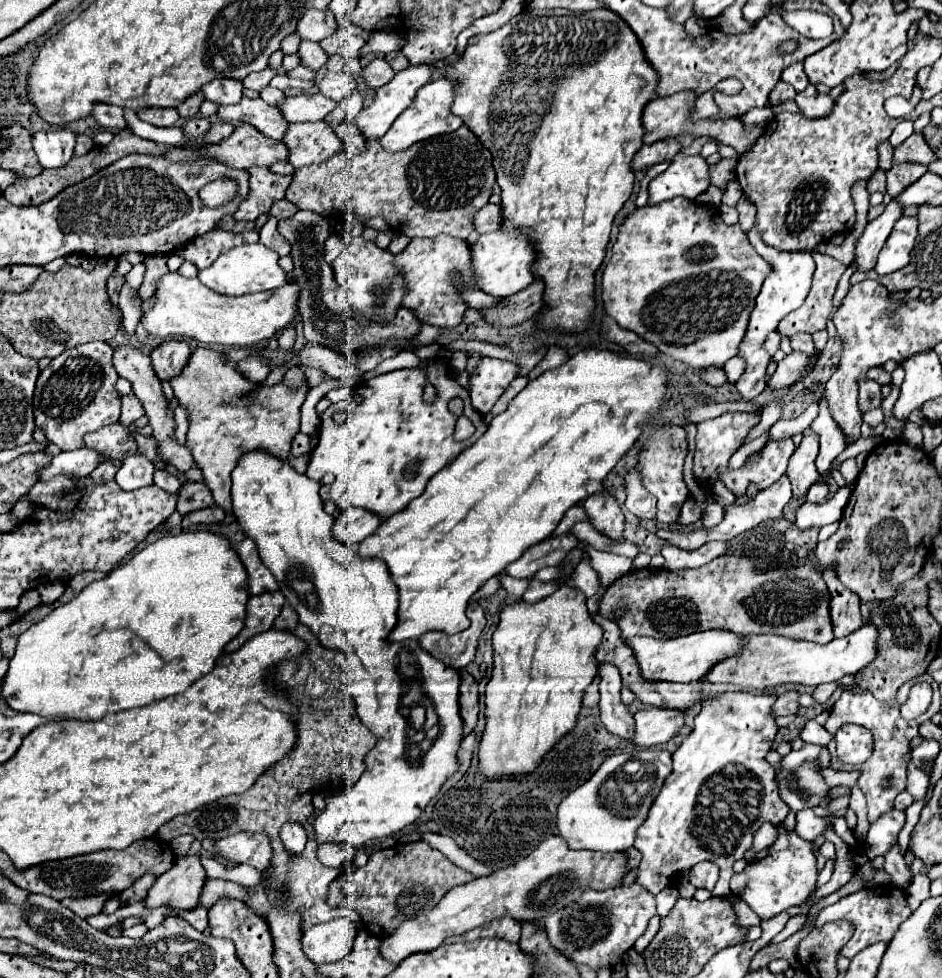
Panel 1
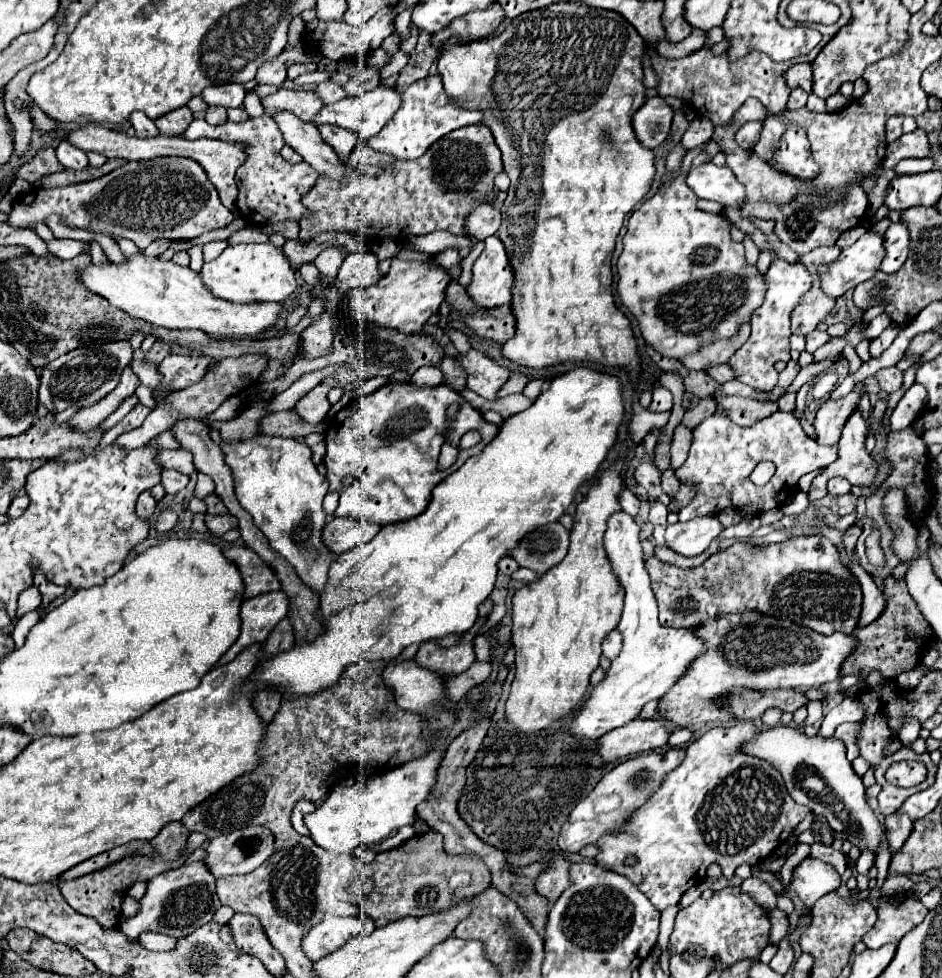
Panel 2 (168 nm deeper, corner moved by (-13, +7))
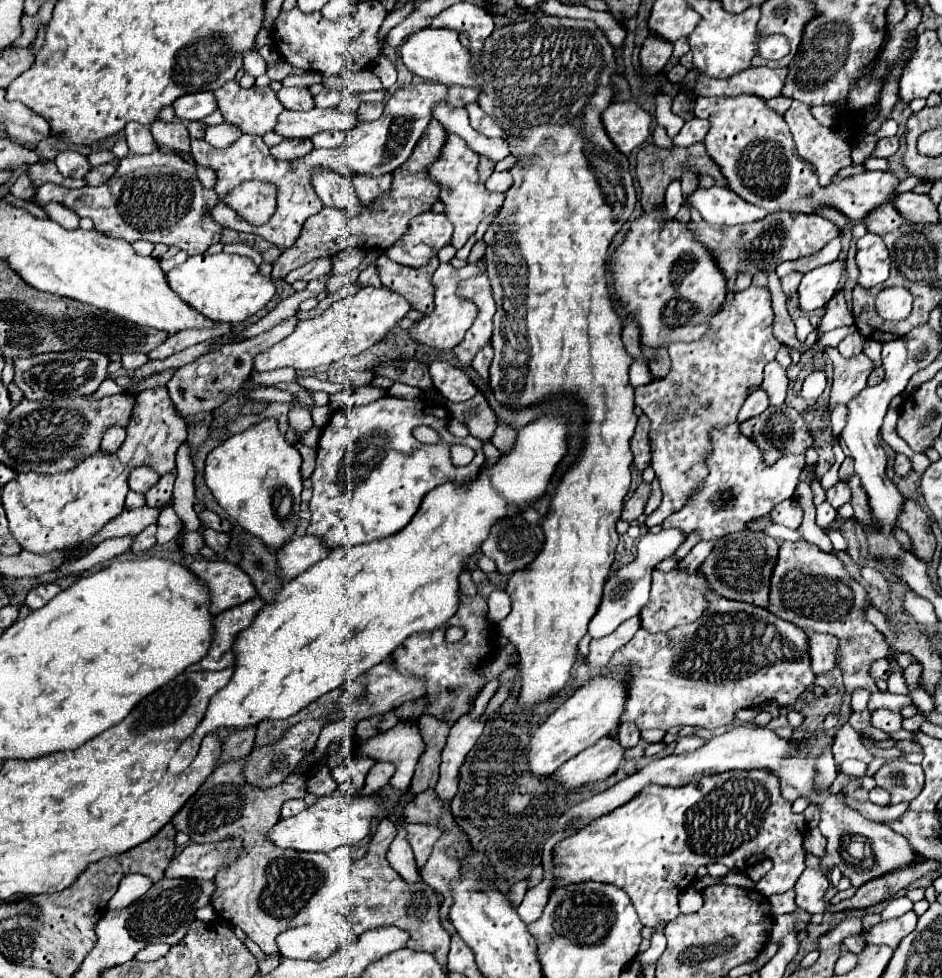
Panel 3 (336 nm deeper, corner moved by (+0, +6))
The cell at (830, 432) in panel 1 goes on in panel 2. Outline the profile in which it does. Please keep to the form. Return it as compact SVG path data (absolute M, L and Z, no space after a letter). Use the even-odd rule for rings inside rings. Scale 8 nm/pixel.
M775 412L763 420L757 420L753 426L737 426L723 414L713 414L705 418L693 430L693 442L689 448L689 456L685 464L675 470L679 480L689 478L695 486L697 494L693 500L679 510L679 520L687 522L695 516L715 516L723 508L745 508L753 506L757 512L767 512L783 506L783 502L797 488L797 480L813 472L821 466L829 466L837 460L837 444L835 446L818 445L808 437L793 412ZM769 460L777 466L773 478L761 488L751 482L753 468ZM783 482L783 486L775 486Z

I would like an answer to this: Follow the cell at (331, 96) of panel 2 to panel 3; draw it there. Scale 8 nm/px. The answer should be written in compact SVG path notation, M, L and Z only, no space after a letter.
M282 87L276 93L278 101L284 105L284 109L294 109L294 111L310 111L314 107L314 99L308 89L298 89L298 87Z

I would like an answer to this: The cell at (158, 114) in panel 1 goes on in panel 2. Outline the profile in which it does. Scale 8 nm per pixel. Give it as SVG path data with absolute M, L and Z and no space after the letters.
M181 106L179 110L171 110L171 112L163 114L163 116L159 116L159 118L155 120L155 126L157 126L159 132L165 134L165 136L177 136L177 134L181 134L181 132L187 128L187 124L189 124L191 120L193 120L191 110L189 110L187 106Z

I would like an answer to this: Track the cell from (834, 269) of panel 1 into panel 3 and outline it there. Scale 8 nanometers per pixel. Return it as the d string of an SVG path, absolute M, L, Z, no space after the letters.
M790 273L788 277L782 279L782 289L788 297L794 297L796 291L798 291L798 285L800 285L800 279L802 279L802 273Z

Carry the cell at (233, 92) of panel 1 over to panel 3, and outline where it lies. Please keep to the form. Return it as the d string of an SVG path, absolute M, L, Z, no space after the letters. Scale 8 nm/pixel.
M210 91L208 93L192 93L192 95L182 95L180 99L176 99L172 109L178 119L200 121L206 115L210 115L212 111L216 111L216 101Z

